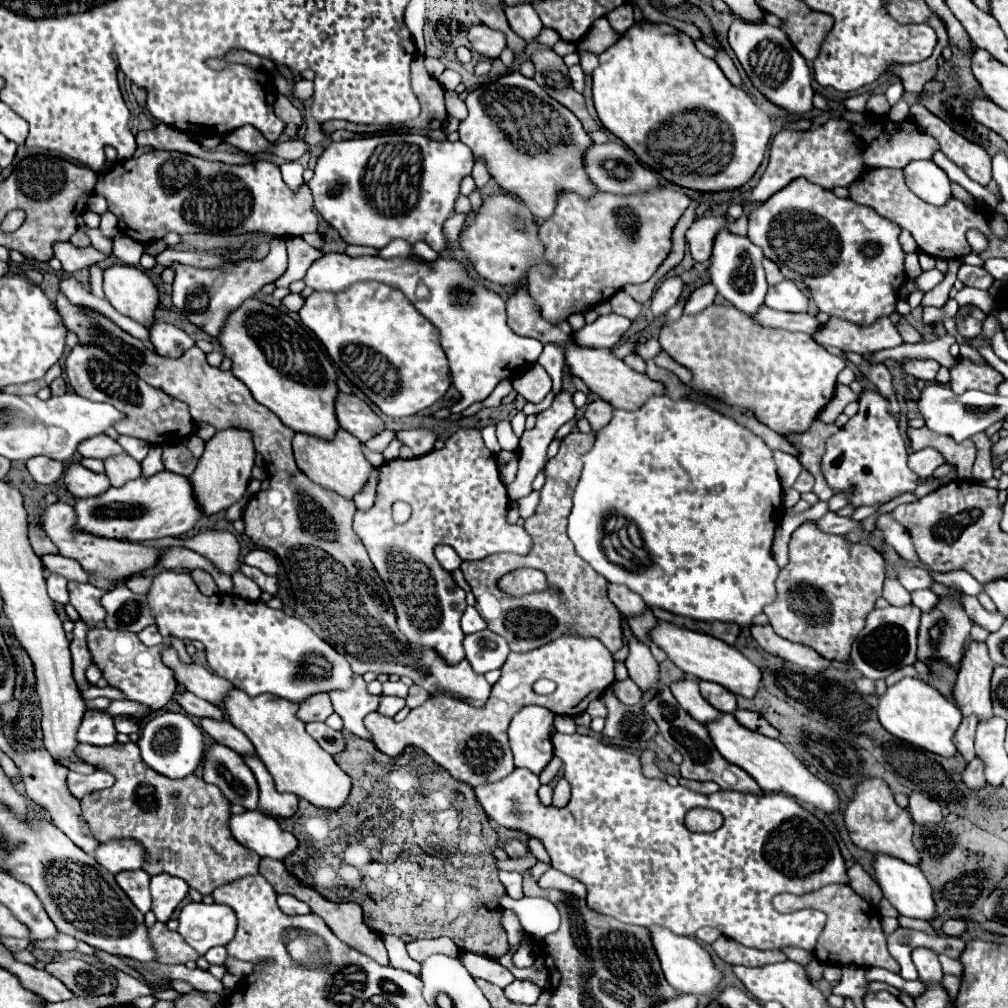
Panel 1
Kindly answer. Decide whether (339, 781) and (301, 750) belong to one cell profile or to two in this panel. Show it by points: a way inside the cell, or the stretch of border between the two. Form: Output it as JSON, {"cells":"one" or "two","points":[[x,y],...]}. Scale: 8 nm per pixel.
{"cells":"one","points":[[320,769]]}

